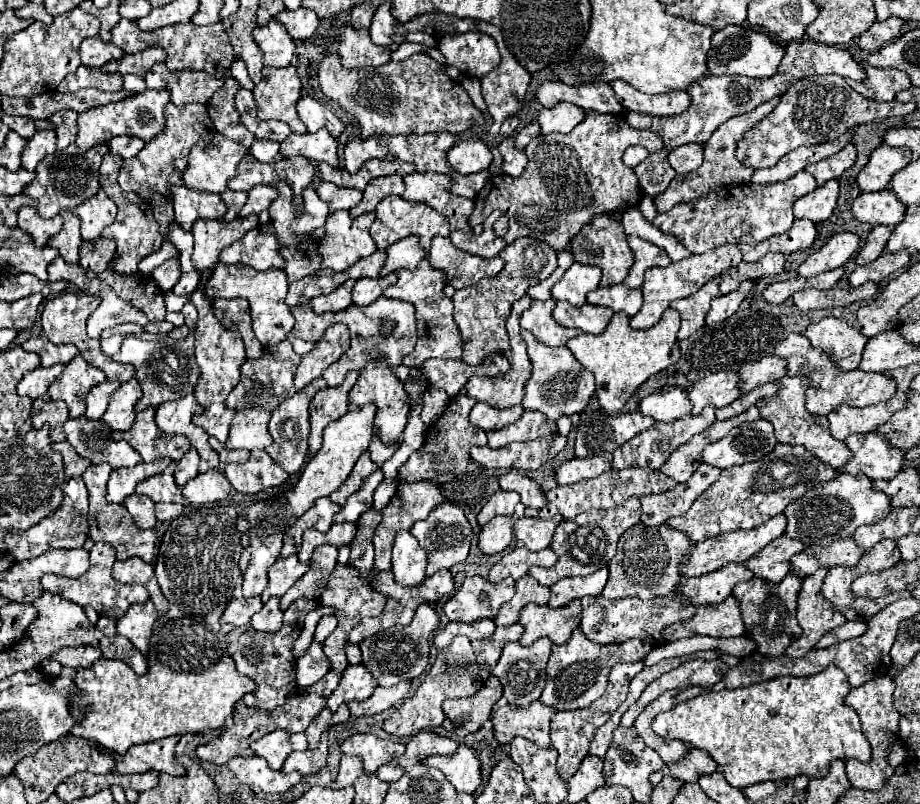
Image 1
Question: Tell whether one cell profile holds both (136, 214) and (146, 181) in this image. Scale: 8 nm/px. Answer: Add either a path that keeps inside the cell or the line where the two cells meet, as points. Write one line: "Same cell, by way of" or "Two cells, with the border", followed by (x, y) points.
Two cells, with the border (123, 160), (118, 176), (119, 187), (139, 195), (143, 201), (146, 201), (152, 207), (153, 215), (159, 224), (159, 231), (164, 239), (162, 245)

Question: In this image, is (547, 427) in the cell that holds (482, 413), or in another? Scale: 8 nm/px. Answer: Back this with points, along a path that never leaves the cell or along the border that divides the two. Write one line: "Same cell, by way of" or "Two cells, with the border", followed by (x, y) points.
Two cells, with the border (486, 432), (496, 431), (501, 427), (505, 427), (505, 425), (510, 425), (511, 423), (518, 421), (521, 418), (521, 415), (524, 413), (524, 410)

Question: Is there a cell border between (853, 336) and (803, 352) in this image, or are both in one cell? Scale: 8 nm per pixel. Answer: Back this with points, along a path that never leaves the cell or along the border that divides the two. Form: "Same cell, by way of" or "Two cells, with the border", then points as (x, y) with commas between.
Two cells, with the border (804, 334), (811, 342), (811, 345), (815, 349), (826, 353), (839, 369), (855, 370), (860, 368)

